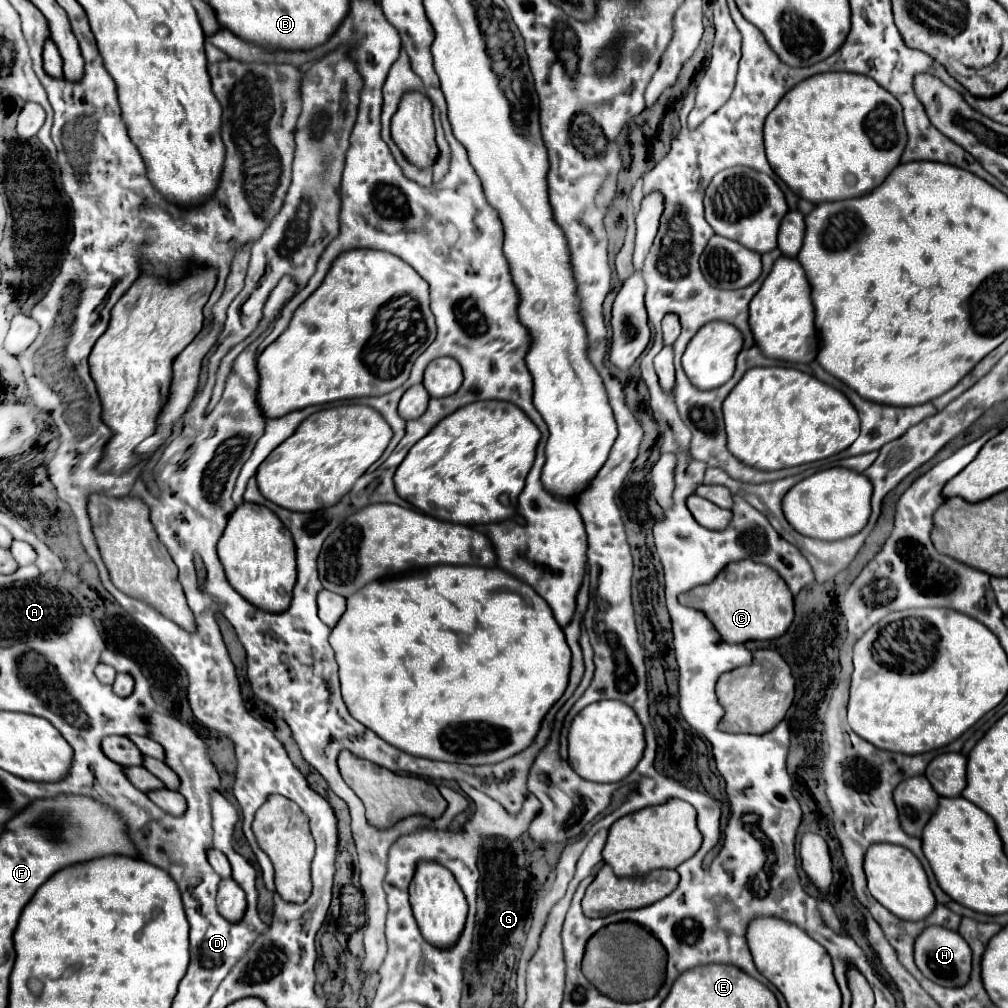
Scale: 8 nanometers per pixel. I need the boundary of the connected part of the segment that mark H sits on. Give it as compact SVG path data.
M928 926L924 932L920 932L920 936L914 942L914 960L918 970L926 978L930 978L940 986L950 986L950 988L964 986L968 982L972 968L972 952L966 940L958 932L942 926Z

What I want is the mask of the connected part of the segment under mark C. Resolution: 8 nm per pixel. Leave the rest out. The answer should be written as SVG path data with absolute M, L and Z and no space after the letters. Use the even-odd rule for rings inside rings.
M752 560L728 564L710 584L680 594L678 602L706 614L716 632L730 644L778 638L788 630L794 618L794 598L786 582L772 568Z

